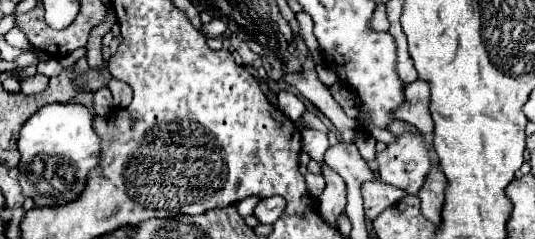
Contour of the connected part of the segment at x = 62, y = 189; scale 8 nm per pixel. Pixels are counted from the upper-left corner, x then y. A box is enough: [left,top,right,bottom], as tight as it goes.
[19,103,101,205]

